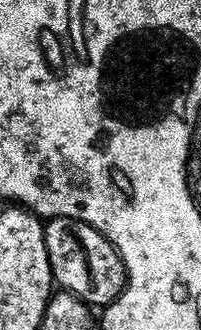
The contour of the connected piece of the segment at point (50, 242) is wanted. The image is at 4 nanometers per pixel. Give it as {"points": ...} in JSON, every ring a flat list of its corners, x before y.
{"points":[[70,216,49,217,44,227,44,246,48,246,54,284,91,306,105,306,117,300,126,288,126,267,105,234]]}

